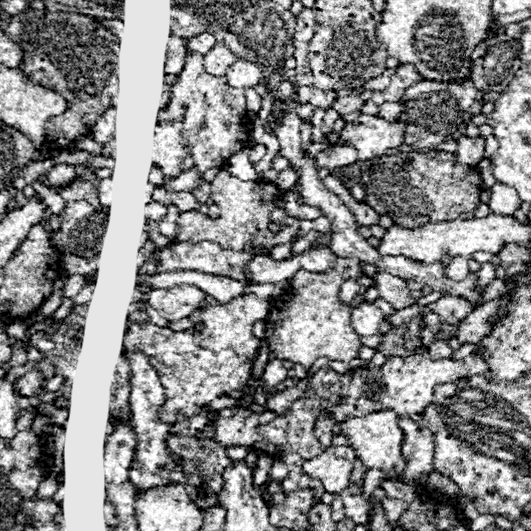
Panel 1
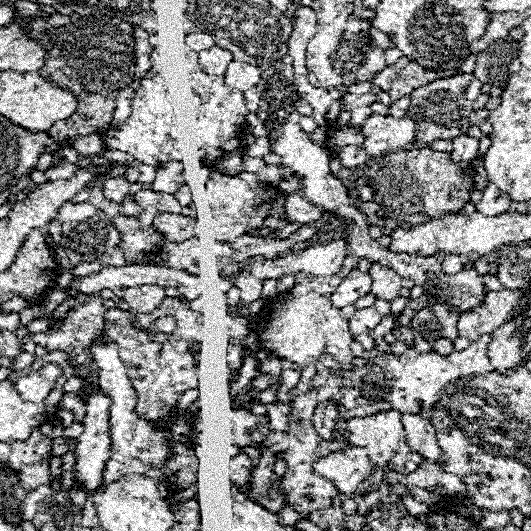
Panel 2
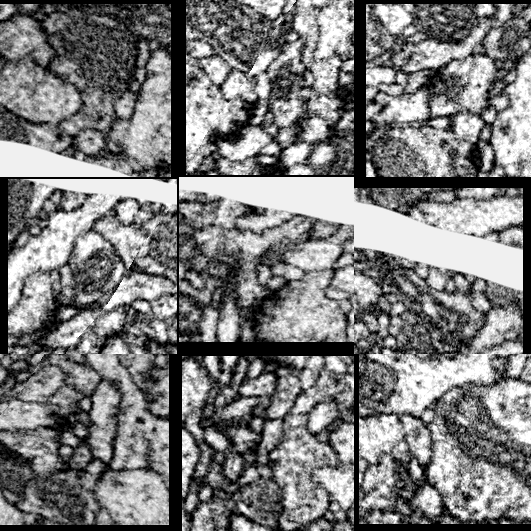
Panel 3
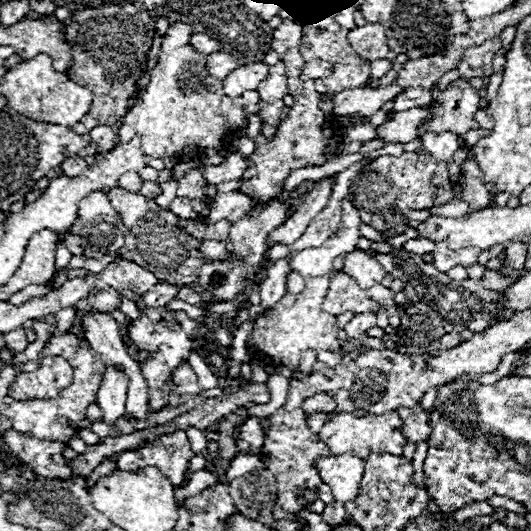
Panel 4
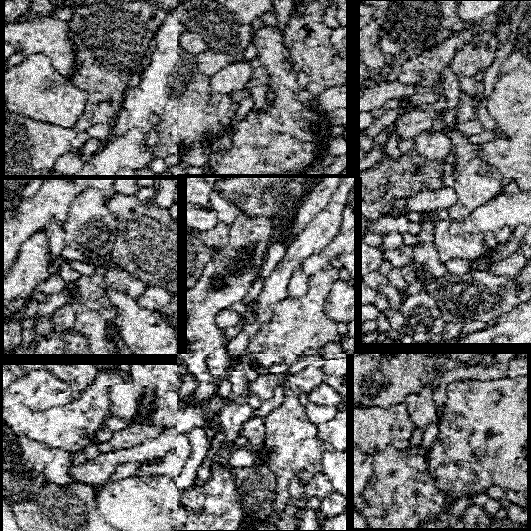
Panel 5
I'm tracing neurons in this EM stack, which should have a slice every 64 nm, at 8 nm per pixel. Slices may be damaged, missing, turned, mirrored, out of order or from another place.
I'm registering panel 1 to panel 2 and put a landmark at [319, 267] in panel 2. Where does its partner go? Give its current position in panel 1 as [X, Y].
[317, 269]

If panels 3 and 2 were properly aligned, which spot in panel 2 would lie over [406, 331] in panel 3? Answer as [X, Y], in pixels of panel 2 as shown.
[420, 314]

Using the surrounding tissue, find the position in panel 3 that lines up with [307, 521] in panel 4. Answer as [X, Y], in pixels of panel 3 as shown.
[314, 530]

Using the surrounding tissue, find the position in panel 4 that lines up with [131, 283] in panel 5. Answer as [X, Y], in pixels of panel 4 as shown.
[137, 279]

